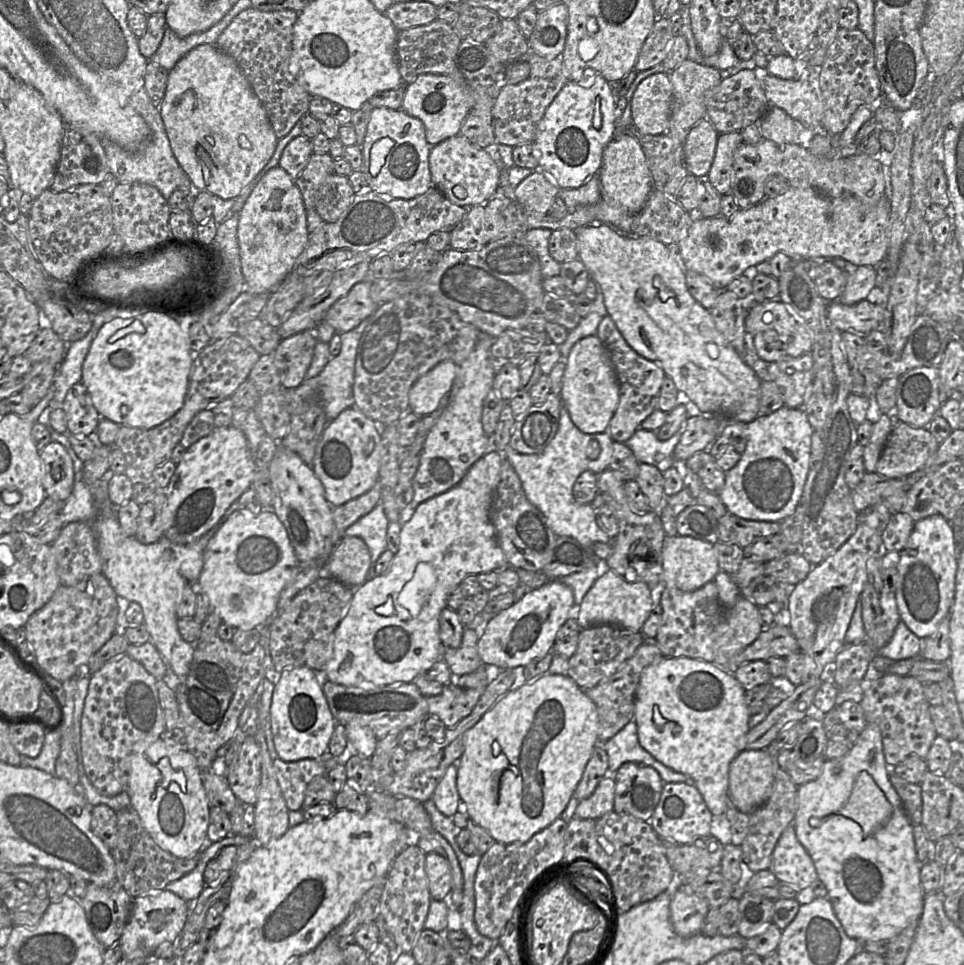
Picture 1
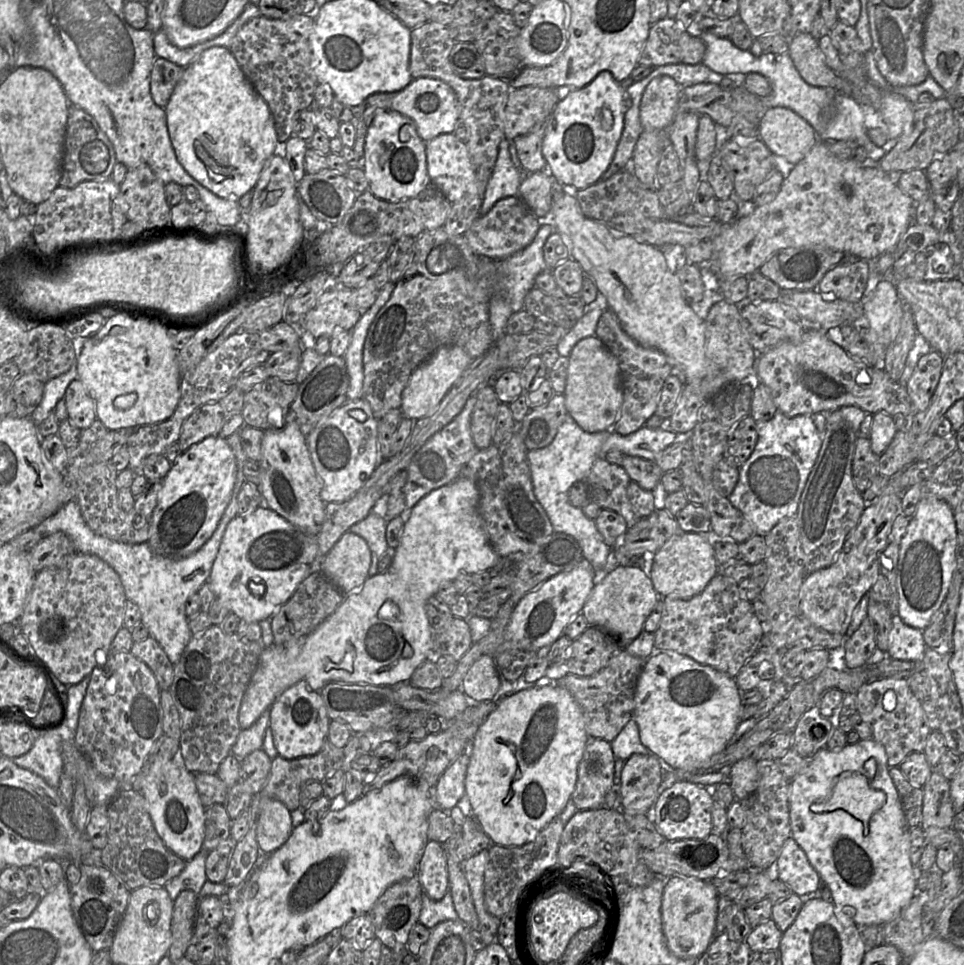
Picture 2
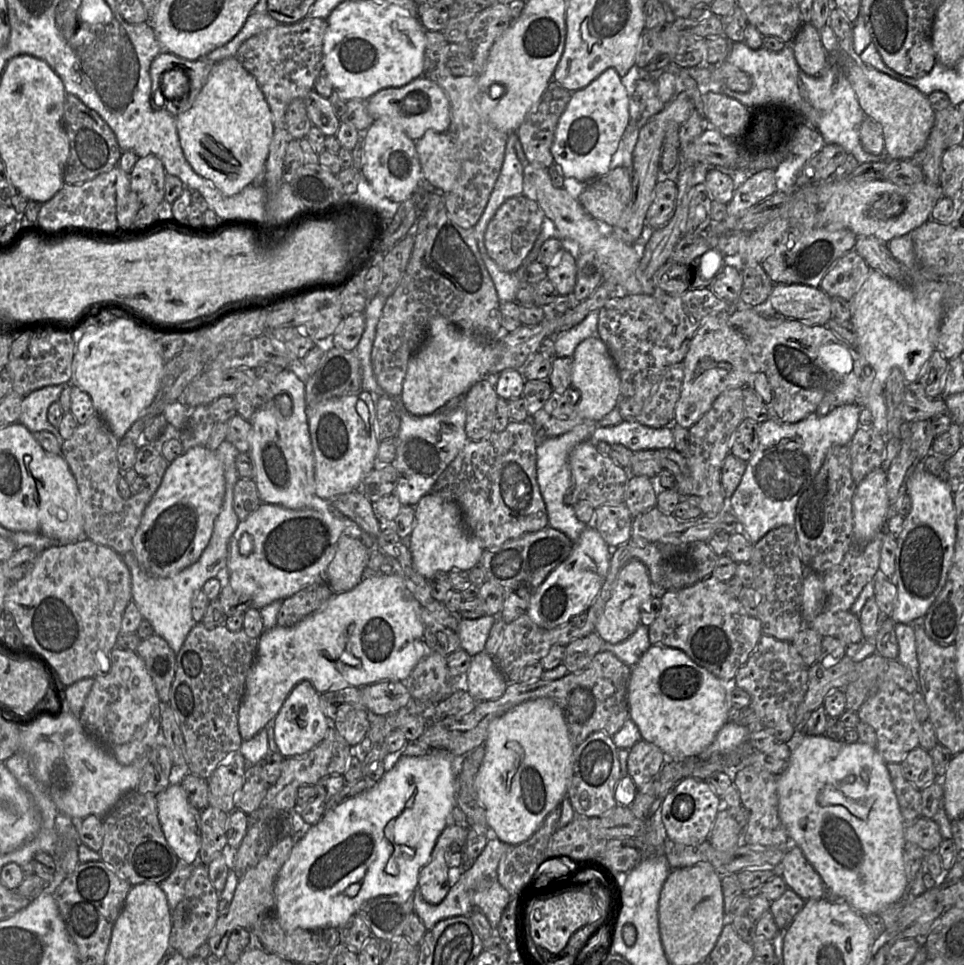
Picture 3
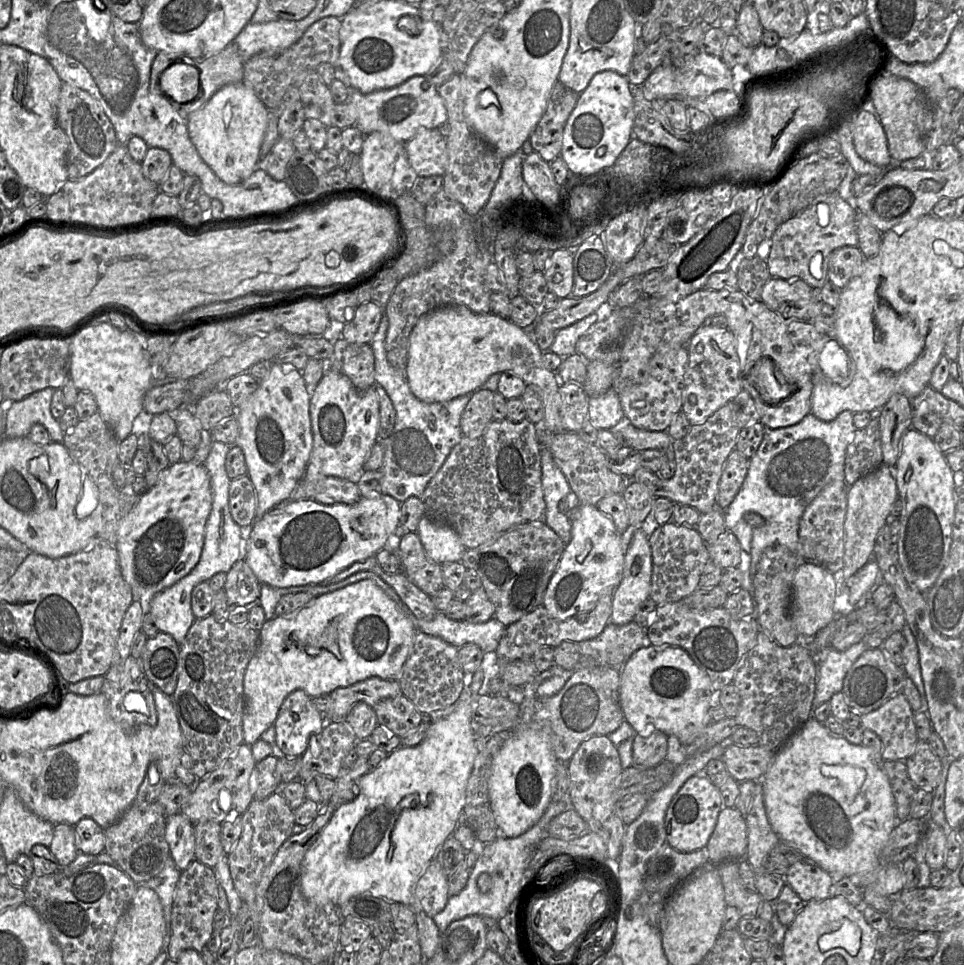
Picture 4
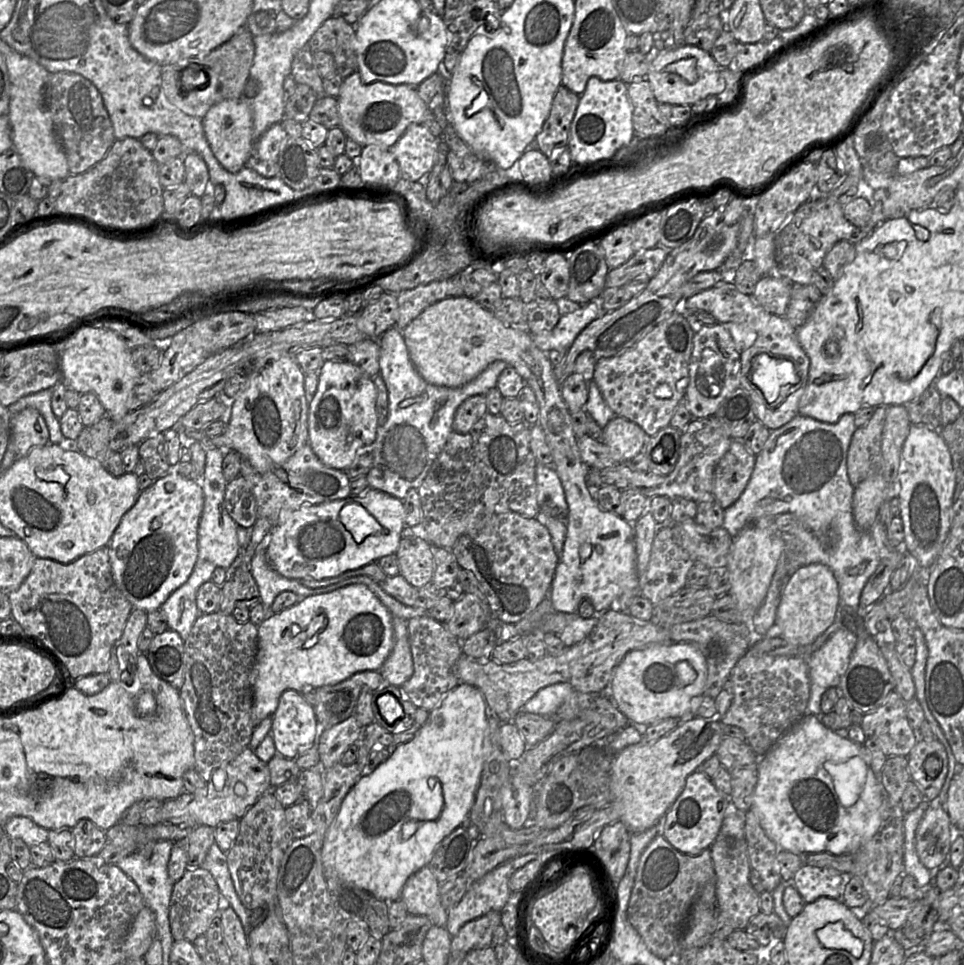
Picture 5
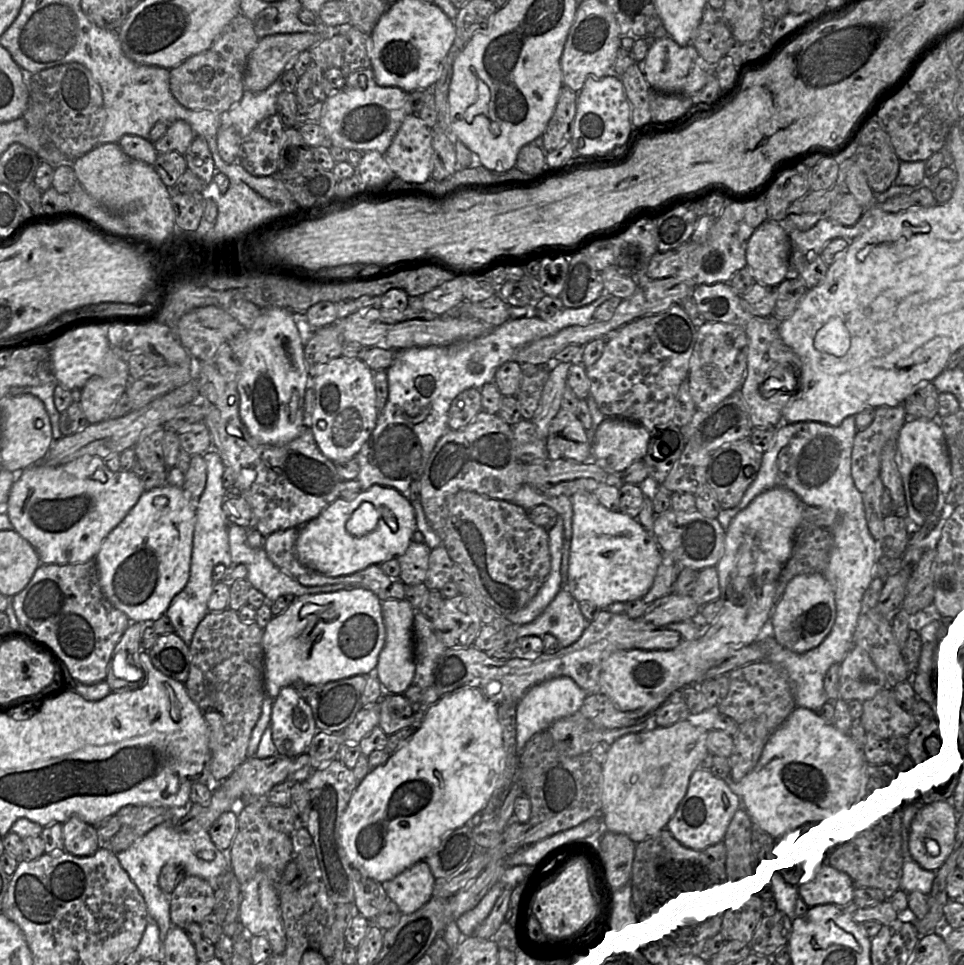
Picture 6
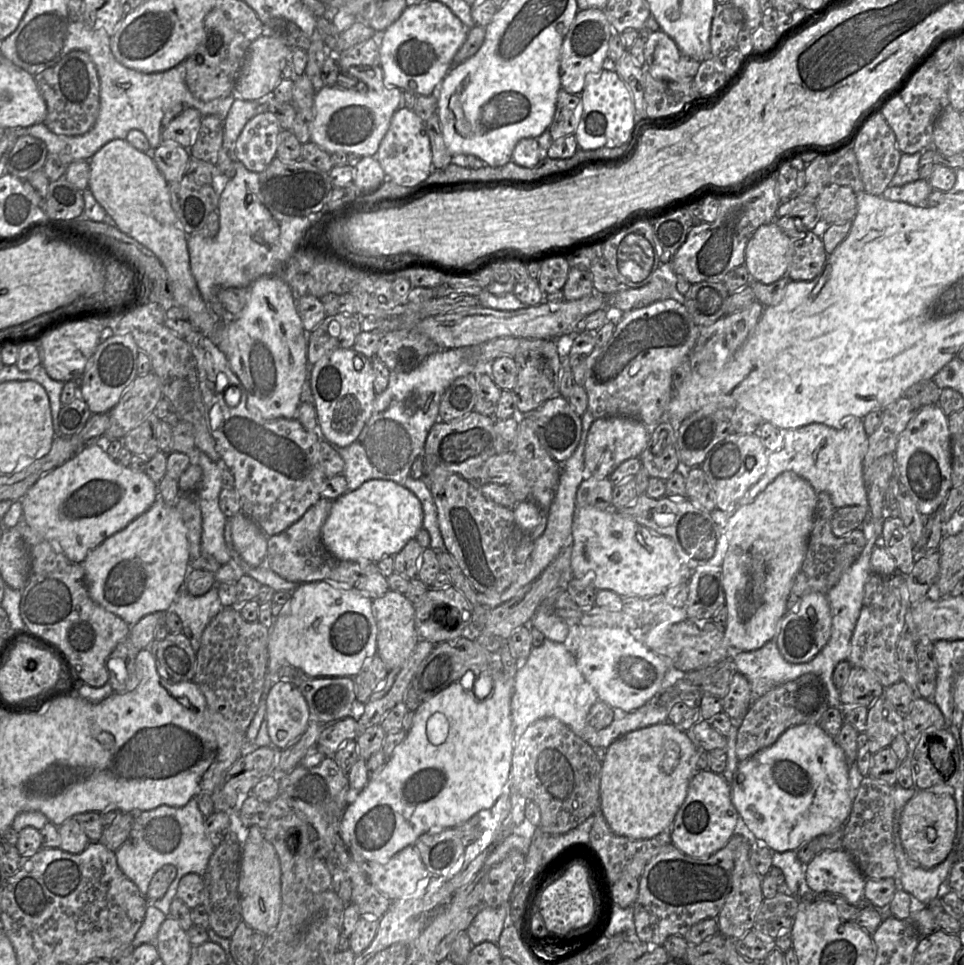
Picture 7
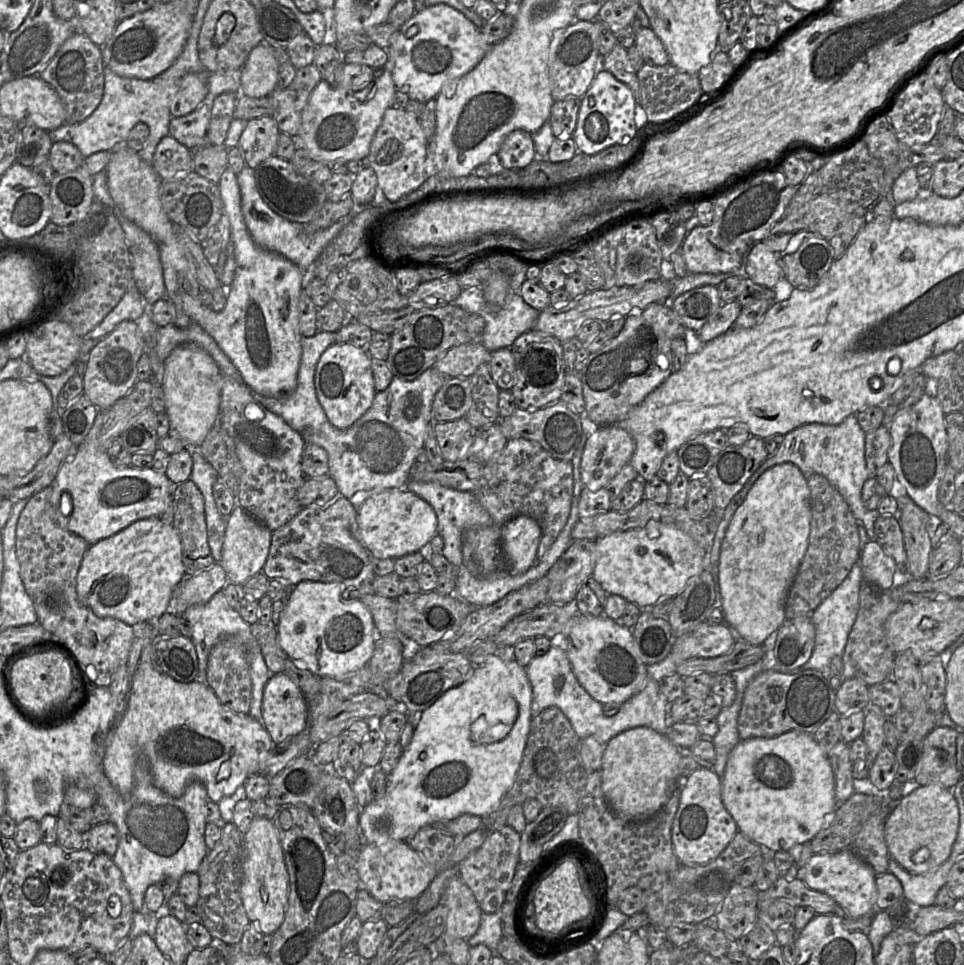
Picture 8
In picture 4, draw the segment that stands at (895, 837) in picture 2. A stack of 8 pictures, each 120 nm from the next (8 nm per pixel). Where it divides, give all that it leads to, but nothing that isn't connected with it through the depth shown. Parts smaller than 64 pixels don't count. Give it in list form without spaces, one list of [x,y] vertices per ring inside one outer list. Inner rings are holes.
[[[812,715],[809,717],[792,735],[775,751],[773,759],[761,779],[763,787],[764,804],[768,820],[774,832],[780,840],[794,846],[804,854],[811,862],[814,862],[823,870],[828,872],[833,879],[849,877],[859,887],[864,888],[869,884],[876,884],[881,887],[889,897],[894,897],[905,889],[905,875],[901,865],[882,866],[879,856],[882,848],[887,842],[891,831],[898,824],[895,813],[895,802],[891,785],[886,773],[882,769],[882,764],[874,761],[870,749],[863,744],[852,744],[843,735],[837,735],[828,730],[821,722],[817,721]],[[864,820],[876,822],[876,827],[872,828],[864,824]]]

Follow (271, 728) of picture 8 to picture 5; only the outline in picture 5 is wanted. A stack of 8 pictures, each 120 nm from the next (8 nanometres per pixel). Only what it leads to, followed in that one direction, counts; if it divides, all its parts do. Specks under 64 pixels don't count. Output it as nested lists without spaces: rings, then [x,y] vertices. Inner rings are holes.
[[[285,690],[273,714],[271,735],[283,757],[296,759],[300,752],[318,739],[320,727],[314,707],[295,690]]]

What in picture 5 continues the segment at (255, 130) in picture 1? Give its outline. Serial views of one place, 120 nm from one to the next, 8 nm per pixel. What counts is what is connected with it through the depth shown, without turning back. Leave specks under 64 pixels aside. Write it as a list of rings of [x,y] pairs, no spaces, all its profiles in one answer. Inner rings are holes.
[[[243,98],[226,99],[213,105],[206,115],[202,118],[204,135],[210,145],[210,148],[219,161],[219,163],[229,172],[237,173],[243,168],[248,160],[253,147],[253,117],[248,100]]]

